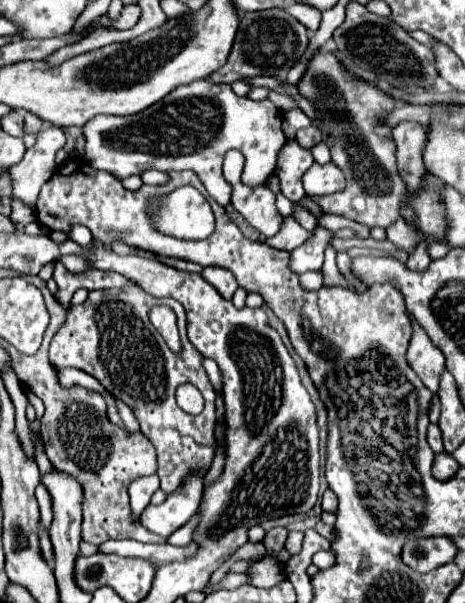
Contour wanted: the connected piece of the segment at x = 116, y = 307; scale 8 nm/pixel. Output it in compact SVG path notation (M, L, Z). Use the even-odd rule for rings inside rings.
M129 284L121 292L117 290L89 292L89 298L83 304L69 308L65 326L61 326L61 330L55 334L51 342L49 360L55 368L79 368L91 374L105 386L107 392L111 392L117 400L125 402L133 410L135 418L141 424L141 432L151 440L151 444L157 450L157 466L159 466L157 476L161 480L161 488L167 494L171 494L173 490L177 490L177 486L183 482L185 476L189 476L195 470L209 468L217 450L215 442L217 416L215 416L215 390L207 378L205 368L201 366L201 354L197 352L197 348L185 342L183 350L179 354L173 354L165 344L165 340L149 322L149 310L157 304L165 304L165 300L145 294L145 290L141 290L137 284ZM185 382L197 386L205 398L205 410L199 416L183 412L175 402L175 390L179 384Z

